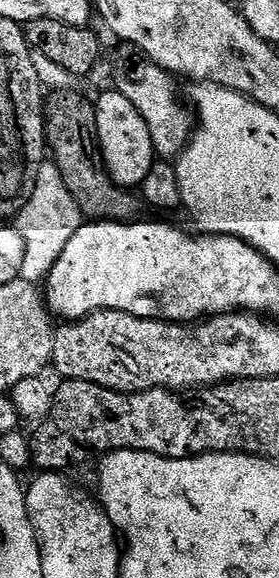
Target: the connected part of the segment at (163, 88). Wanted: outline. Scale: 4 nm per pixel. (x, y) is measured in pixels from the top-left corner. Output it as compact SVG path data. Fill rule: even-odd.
M142 64L124 71L123 78L120 79L119 85L117 85L118 92L123 93L125 99L129 99L129 103L133 103L133 107L137 107L137 111L141 111L141 119L145 119L145 123L149 127L149 135L153 139L156 154L160 158L178 158L193 136L193 130L197 125L196 118L193 116L192 110L185 104L185 101L185 106L183 106L183 101L179 98L174 83L171 82L174 81L172 74L157 64Z

